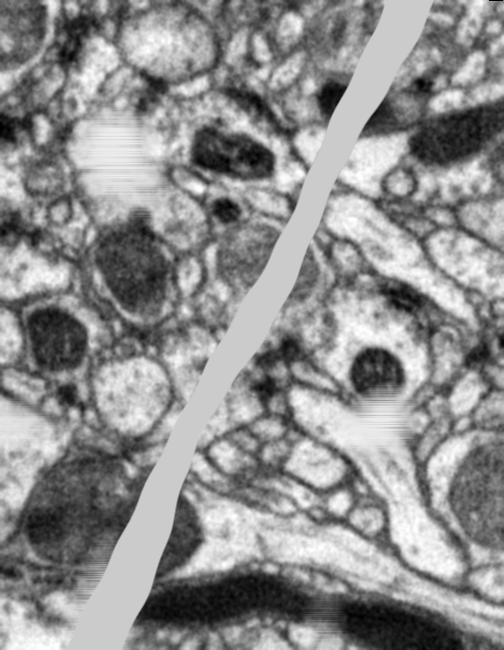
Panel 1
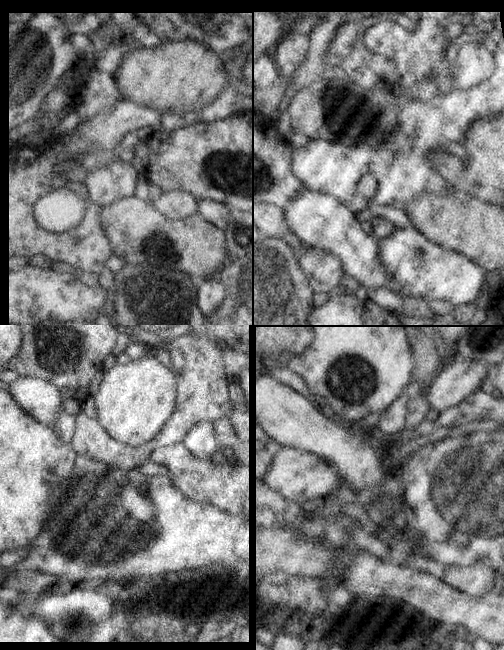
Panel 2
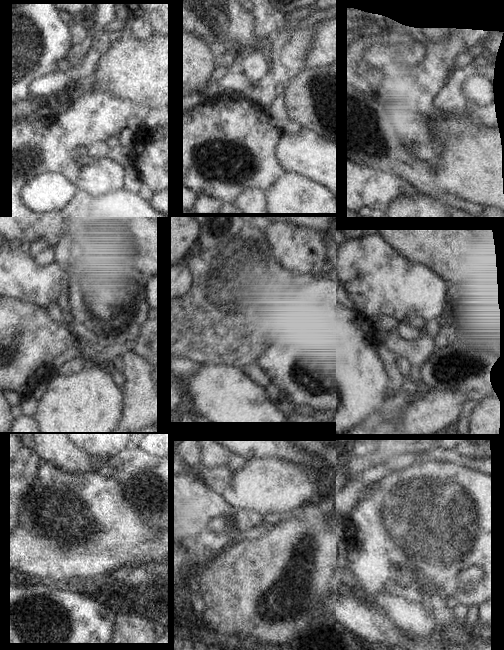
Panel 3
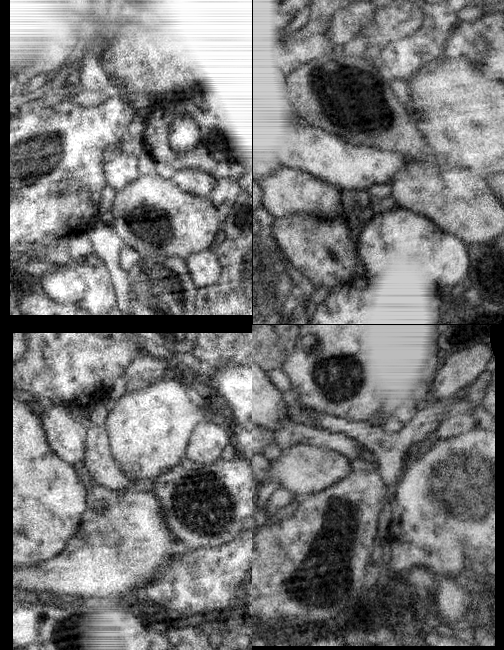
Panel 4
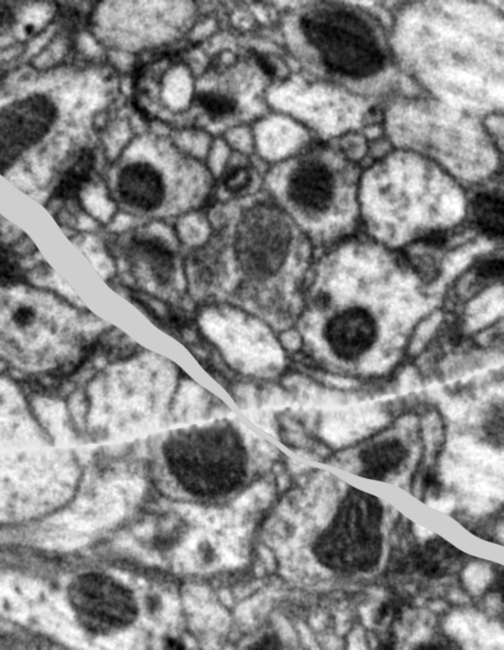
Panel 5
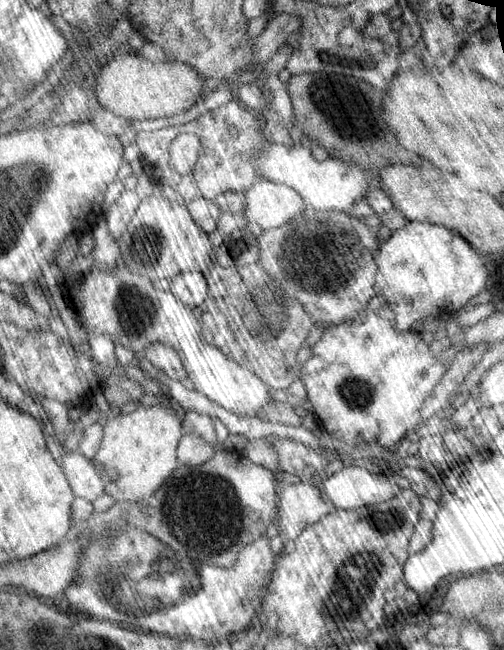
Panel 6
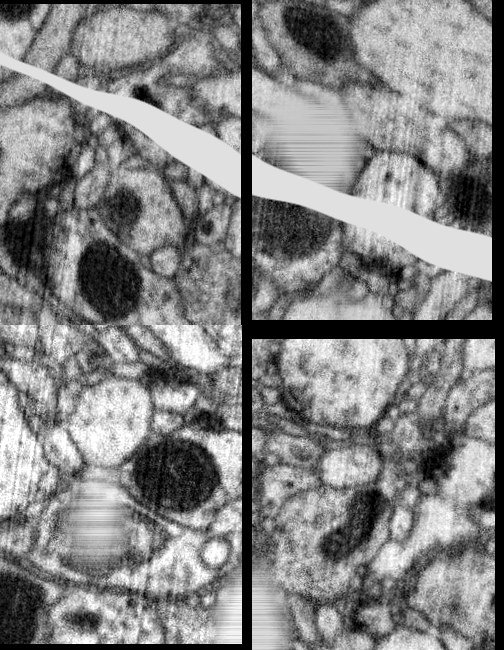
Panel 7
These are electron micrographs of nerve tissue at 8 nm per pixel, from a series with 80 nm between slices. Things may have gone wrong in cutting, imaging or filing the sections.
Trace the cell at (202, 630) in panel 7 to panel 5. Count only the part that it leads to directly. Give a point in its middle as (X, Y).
(209, 623)

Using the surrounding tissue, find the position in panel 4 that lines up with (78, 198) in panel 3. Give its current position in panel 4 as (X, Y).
(94, 189)

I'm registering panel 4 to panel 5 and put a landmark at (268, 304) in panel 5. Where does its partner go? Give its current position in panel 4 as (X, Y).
(256, 345)

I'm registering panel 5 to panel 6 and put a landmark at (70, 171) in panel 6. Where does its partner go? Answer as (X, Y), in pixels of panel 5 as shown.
(60, 110)

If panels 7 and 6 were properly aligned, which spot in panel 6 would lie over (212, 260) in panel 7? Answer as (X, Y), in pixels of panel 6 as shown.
(236, 283)

